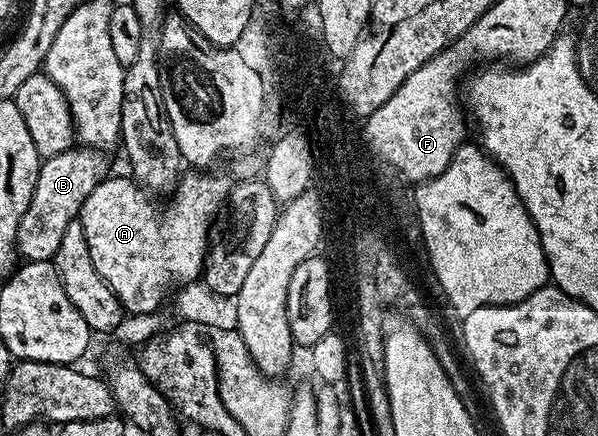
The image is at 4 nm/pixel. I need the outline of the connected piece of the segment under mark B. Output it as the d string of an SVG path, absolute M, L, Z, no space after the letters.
M73 148L62 152L58 156L50 156L40 163L38 184L34 184L34 196L30 196L30 208L26 208L26 216L18 226L16 249L21 259L29 262L52 262L58 252L58 244L62 244L62 236L71 222L77 221L82 204L86 204L86 196L98 188L98 184L109 177L108 162L99 150L87 148Z

